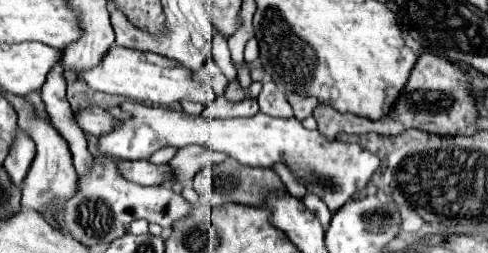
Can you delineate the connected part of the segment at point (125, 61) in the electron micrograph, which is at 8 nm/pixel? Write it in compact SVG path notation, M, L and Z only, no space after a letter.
M117 45L109 47L109 51L105 53L105 59L101 59L101 65L89 71L81 71L79 79L85 81L95 91L103 91L109 95L121 95L121 97L141 101L141 103L171 105L181 99L191 99L201 105L209 105L215 99L213 91L197 83L193 79L193 73L189 73L189 69L185 69L177 61L171 61L157 53L147 53L147 51L137 51L137 49L117 47Z

